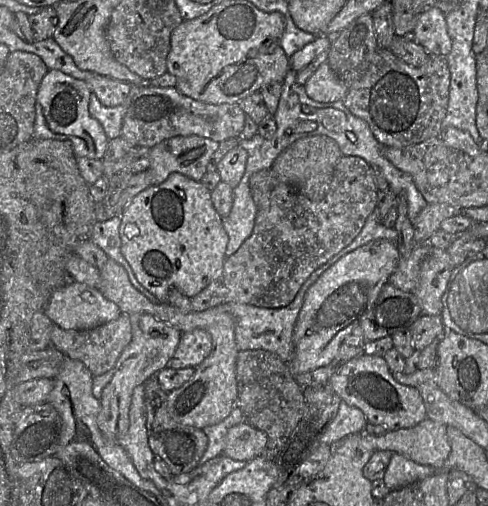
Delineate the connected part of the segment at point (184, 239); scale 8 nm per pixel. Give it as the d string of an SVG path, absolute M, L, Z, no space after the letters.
M173 172L159 185L151 185L138 193L125 207L121 213L121 224L119 229L121 240L121 252L132 268L138 282L153 294L157 301L168 303L168 293L172 288L178 289L186 296L195 296L208 286L222 271L226 260L226 248L228 245L228 234L224 229L222 217L216 211L209 191L200 181L195 181L181 173Z

